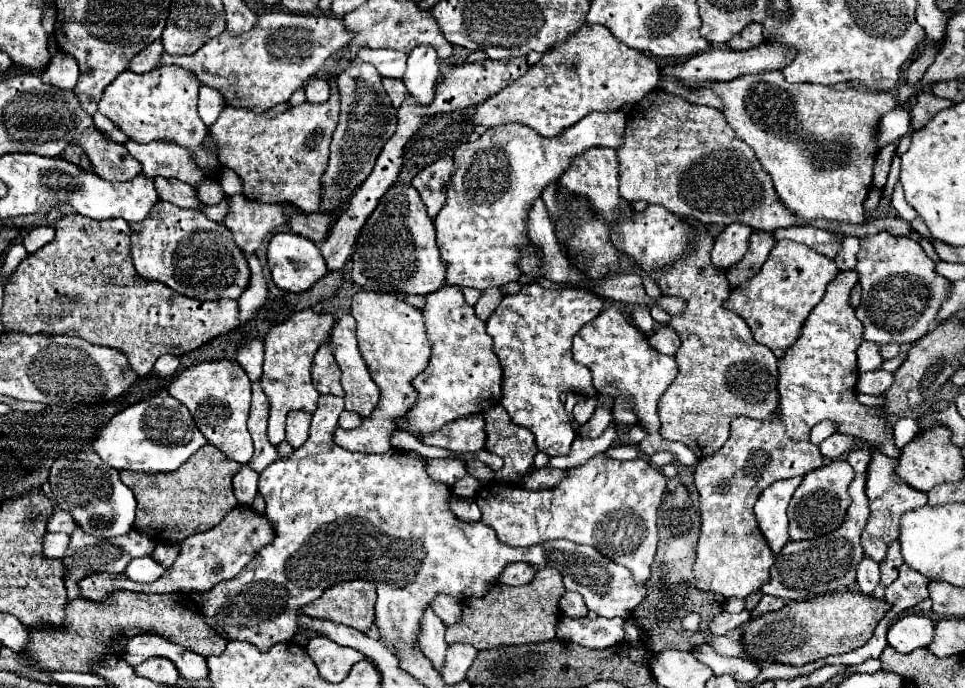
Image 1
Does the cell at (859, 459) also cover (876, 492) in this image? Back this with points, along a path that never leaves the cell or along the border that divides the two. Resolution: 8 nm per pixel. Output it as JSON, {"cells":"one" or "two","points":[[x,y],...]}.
{"cells":"two","points":[[864,556],[864,549],[861,545],[860,538],[870,513],[869,502],[866,494],[866,480],[867,469],[871,460],[871,453],[873,449]]}

